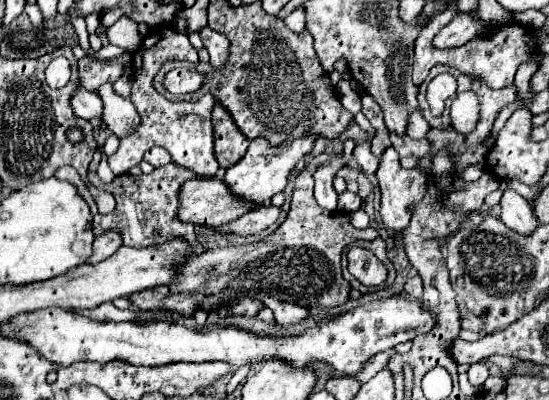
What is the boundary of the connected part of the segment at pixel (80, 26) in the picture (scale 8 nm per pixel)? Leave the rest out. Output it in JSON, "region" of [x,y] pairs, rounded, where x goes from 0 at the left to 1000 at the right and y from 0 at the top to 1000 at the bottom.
{"region":[[[133,43],[129,58],[142,88],[144,115],[155,128],[158,143],[168,153],[180,153],[180,158],[199,158],[199,148],[177,148],[177,143],[171,143],[173,125],[162,113],[162,83],[151,43]]]}

